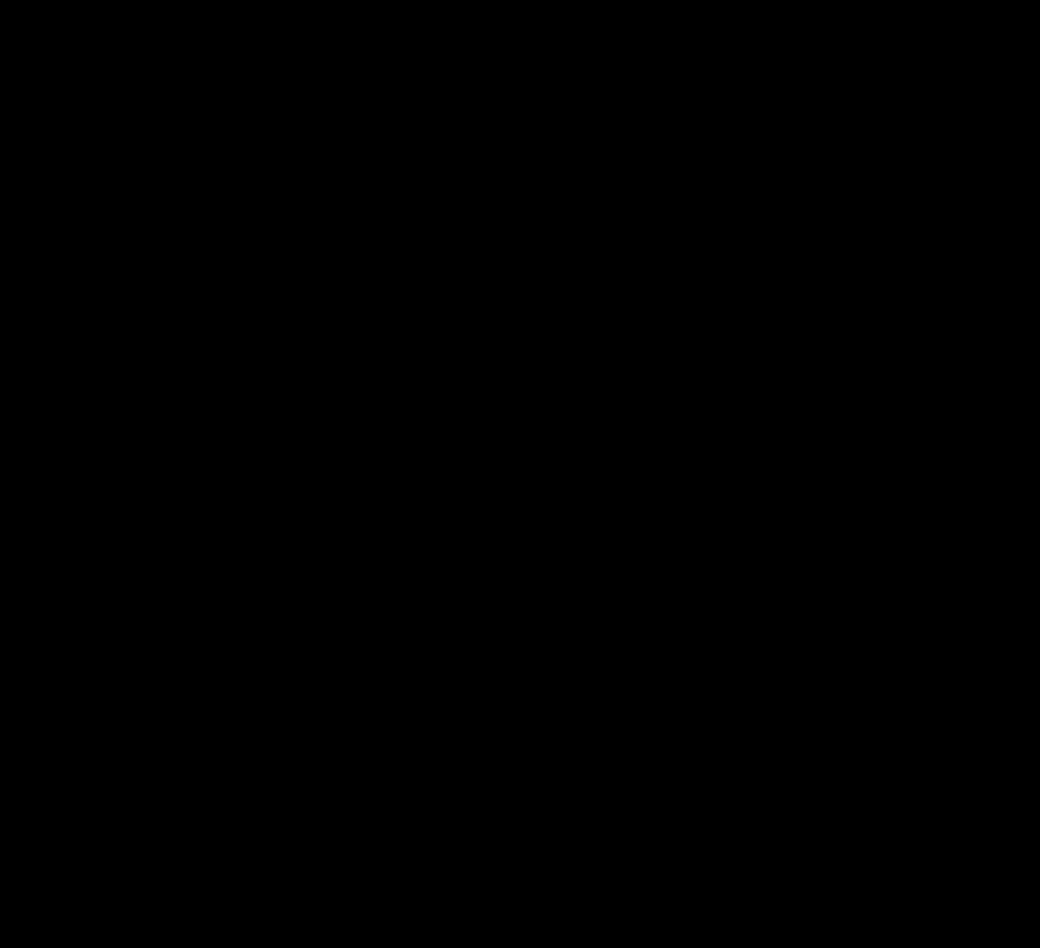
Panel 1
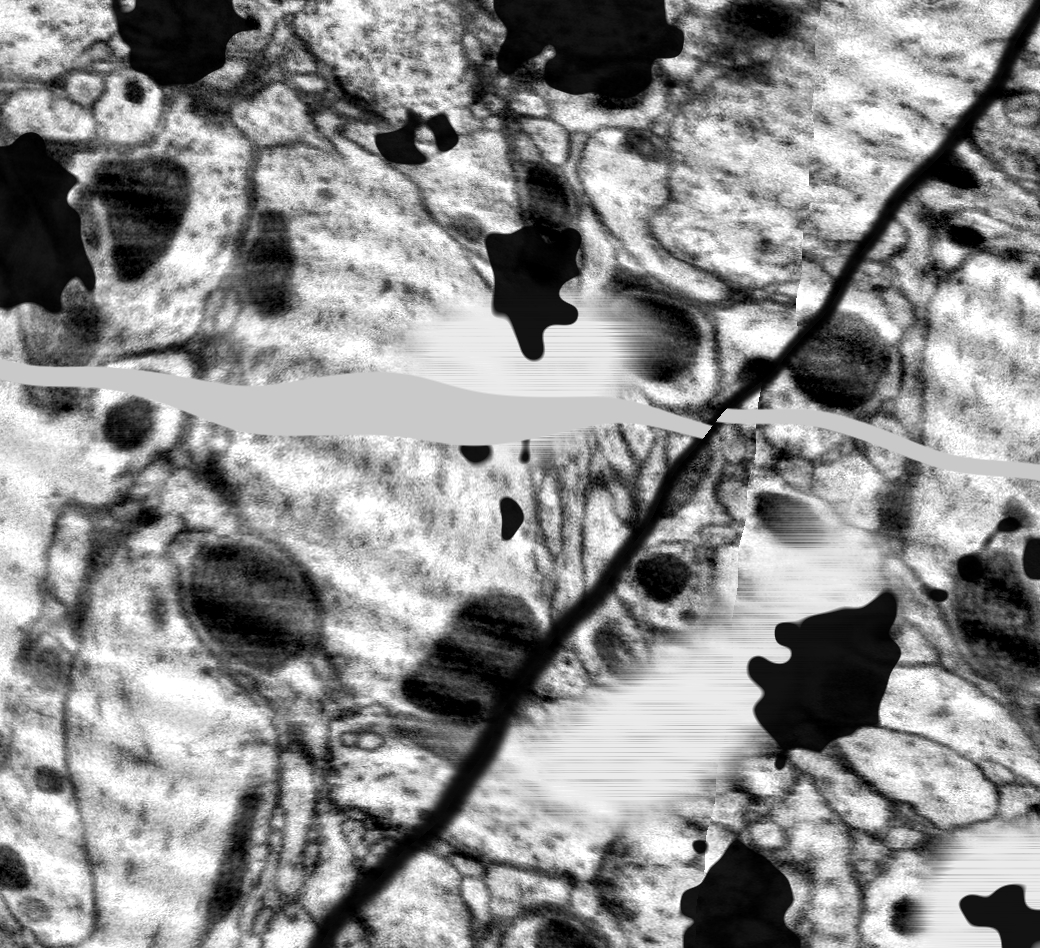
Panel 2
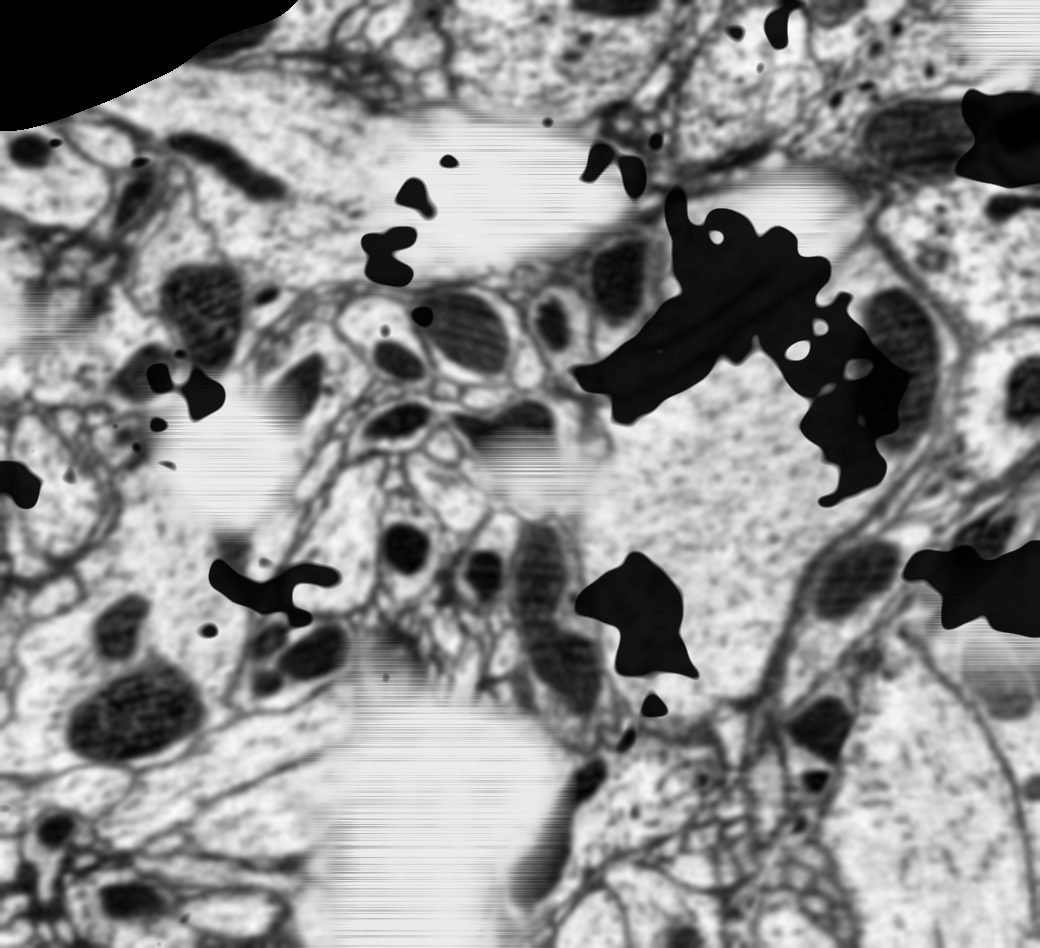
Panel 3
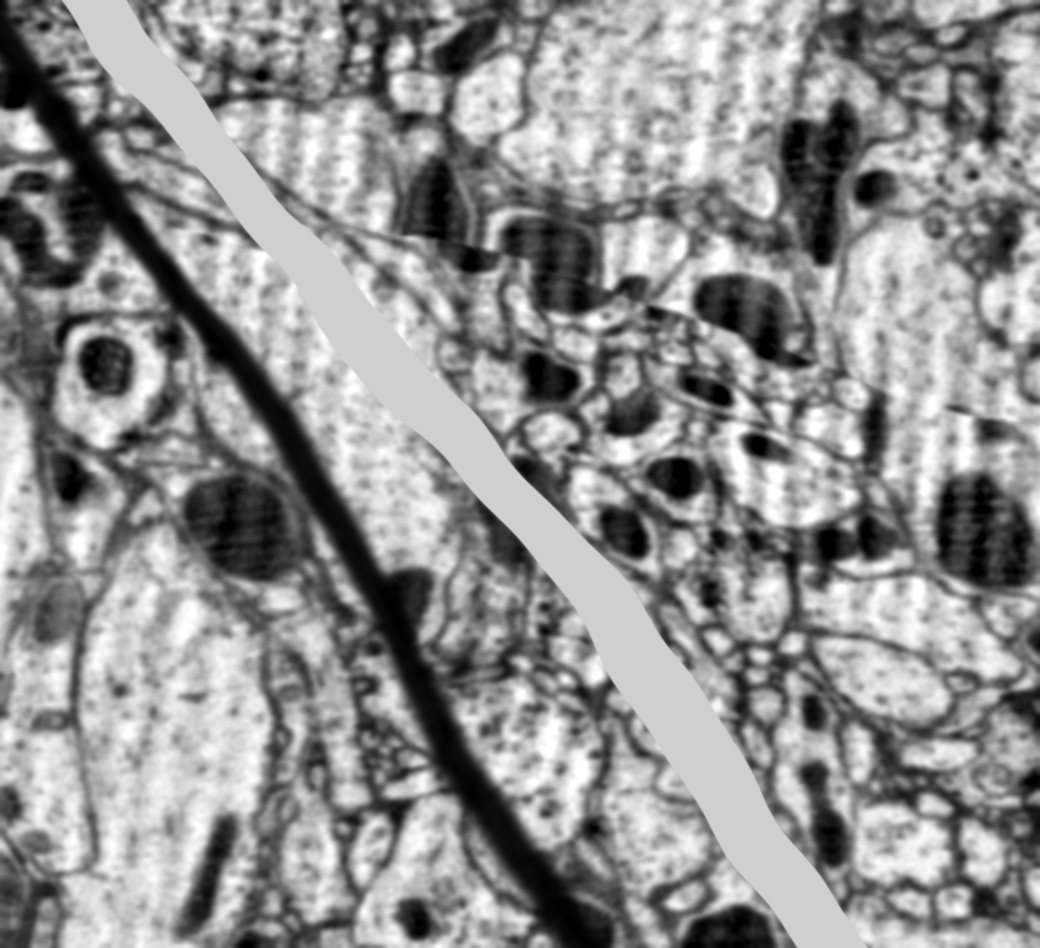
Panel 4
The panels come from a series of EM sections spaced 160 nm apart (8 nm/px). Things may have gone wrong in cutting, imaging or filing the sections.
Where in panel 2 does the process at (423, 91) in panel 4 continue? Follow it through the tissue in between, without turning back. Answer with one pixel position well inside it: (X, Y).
(552, 138)

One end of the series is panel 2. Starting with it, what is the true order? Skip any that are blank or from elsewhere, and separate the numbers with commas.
2, 4, 3

